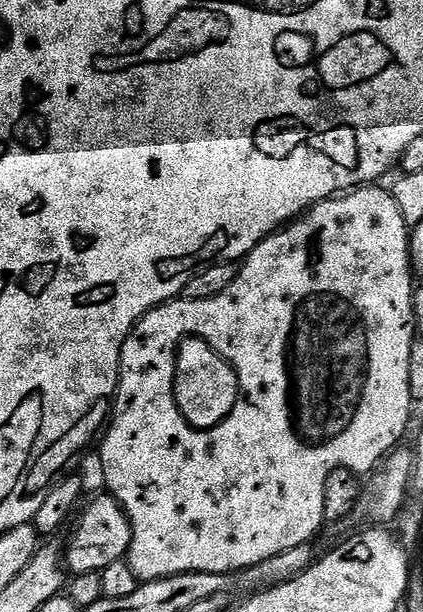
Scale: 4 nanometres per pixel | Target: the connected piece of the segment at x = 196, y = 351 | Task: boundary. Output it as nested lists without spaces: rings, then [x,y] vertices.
[[[191,334],[176,349],[171,391],[187,424],[207,431],[217,427],[232,412],[239,400],[239,379],[227,360],[220,358],[203,339]]]

